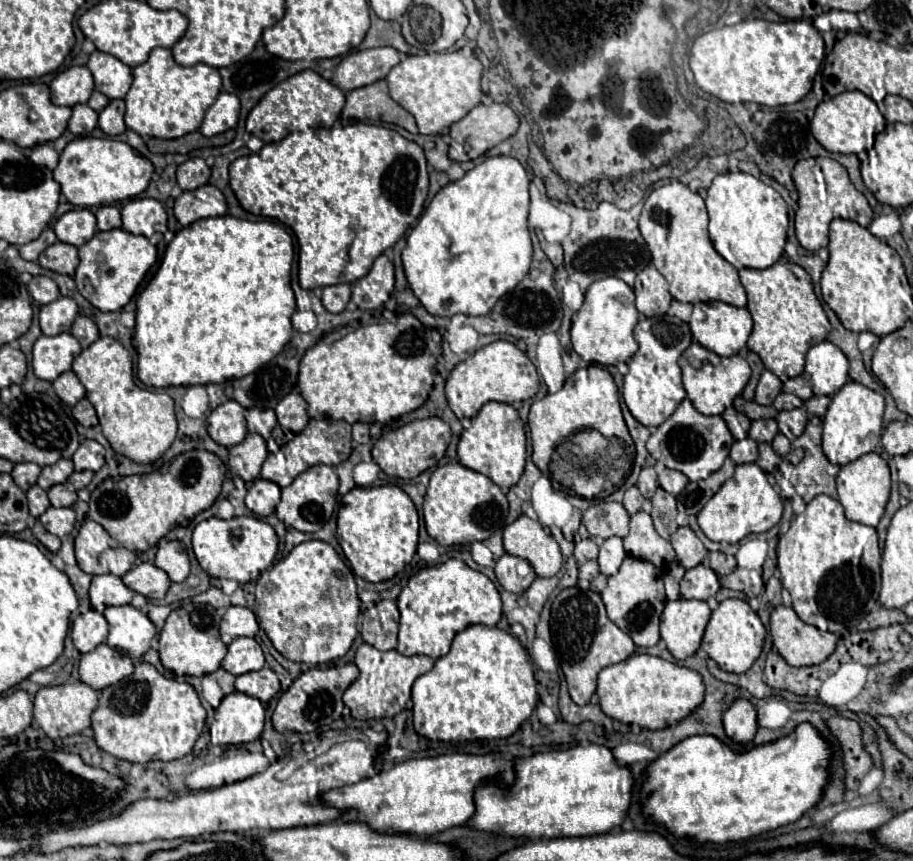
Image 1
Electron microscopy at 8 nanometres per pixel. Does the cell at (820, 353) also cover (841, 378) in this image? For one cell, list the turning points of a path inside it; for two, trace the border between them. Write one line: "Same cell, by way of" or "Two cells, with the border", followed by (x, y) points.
Same cell, by way of (834, 358)

